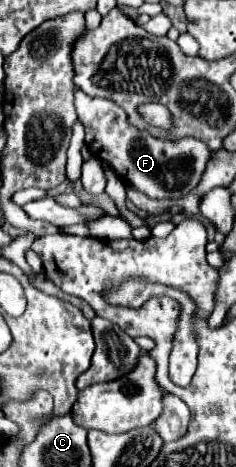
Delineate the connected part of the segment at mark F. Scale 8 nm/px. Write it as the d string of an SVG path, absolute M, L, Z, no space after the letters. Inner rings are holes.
M76 91L76 111L78 121L82 121L86 131L86 145L88 149L102 161L106 161L122 181L136 185L142 193L152 199L180 199L182 195L190 193L204 169L210 161L212 151L206 143L194 137L180 137L180 139L152 139L148 131L138 131L130 121L126 111L110 99L90 97L84 91Z

